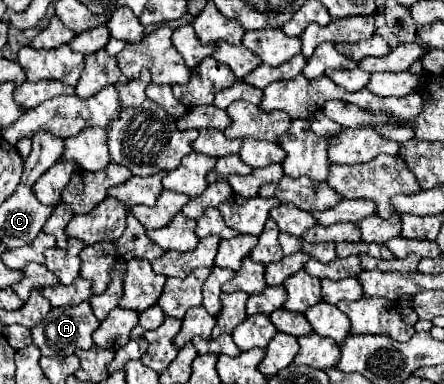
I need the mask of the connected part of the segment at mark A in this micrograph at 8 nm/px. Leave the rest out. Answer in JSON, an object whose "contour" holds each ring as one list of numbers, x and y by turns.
{"contour":[[88,301,74,307,54,307,42,323,30,329,32,343,44,357,72,355,74,349,90,349,92,333,100,321]]}

